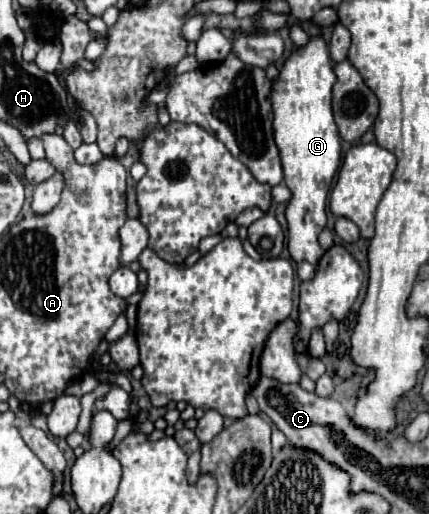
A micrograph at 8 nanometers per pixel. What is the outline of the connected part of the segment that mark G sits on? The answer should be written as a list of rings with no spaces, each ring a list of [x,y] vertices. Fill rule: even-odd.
[[[311,36],[309,42],[301,48],[295,48],[291,56],[283,62],[279,76],[275,82],[271,82],[271,102],[273,102],[273,128],[275,128],[275,144],[281,152],[281,162],[283,162],[283,176],[285,184],[289,186],[293,200],[287,206],[287,224],[289,224],[289,254],[295,262],[311,262],[317,264],[319,258],[323,256],[323,248],[317,242],[319,232],[326,227],[327,223],[327,199],[331,182],[339,170],[341,164],[341,140],[337,126],[333,122],[333,112],[331,112],[331,88],[337,82],[337,76],[331,66],[331,56],[329,56],[329,46],[321,36]]]

